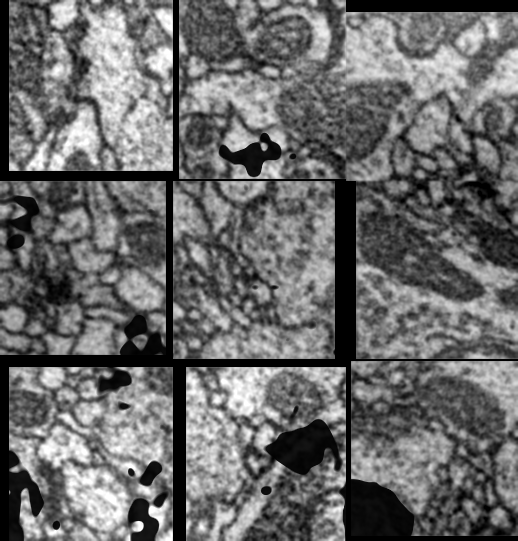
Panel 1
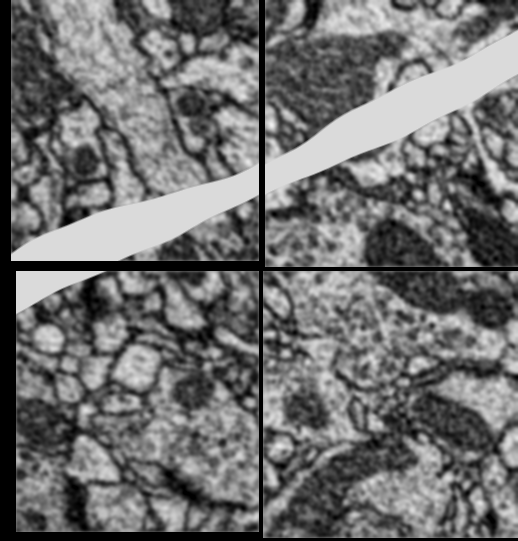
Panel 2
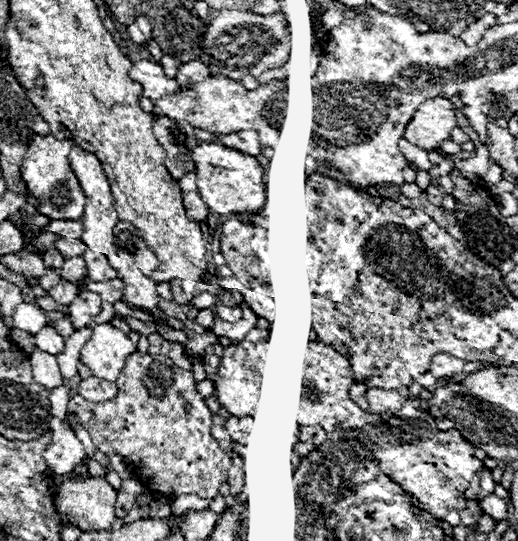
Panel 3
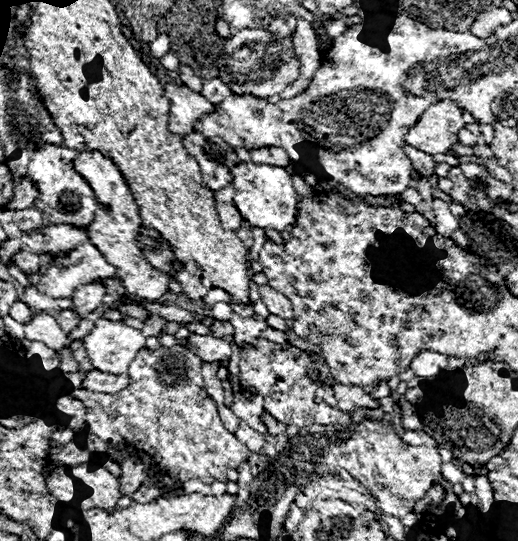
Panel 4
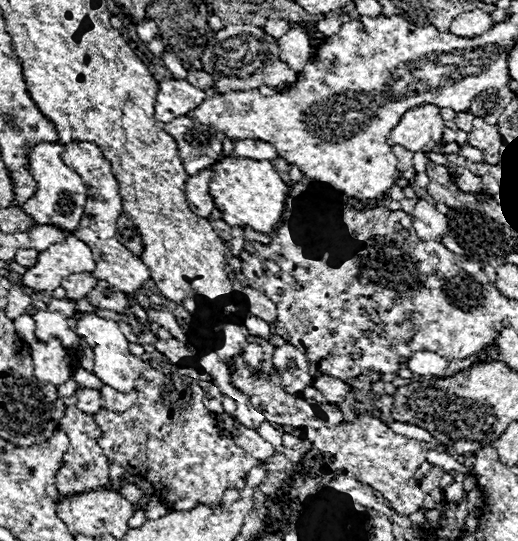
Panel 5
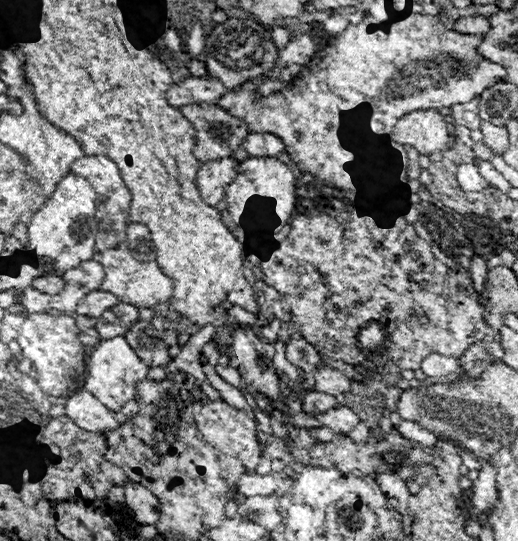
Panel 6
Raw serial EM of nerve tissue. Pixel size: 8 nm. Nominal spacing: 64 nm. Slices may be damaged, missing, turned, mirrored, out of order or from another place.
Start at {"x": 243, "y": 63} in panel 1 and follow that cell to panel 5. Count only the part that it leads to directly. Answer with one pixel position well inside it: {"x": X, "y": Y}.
{"x": 200, "y": 79}

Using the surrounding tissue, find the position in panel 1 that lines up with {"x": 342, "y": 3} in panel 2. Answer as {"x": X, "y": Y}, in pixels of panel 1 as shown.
{"x": 358, "y": 51}

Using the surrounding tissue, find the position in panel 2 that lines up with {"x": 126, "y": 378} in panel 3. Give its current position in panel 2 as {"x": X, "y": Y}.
{"x": 162, "y": 395}

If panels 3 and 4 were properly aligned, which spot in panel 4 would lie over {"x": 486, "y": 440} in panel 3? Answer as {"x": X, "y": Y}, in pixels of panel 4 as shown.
{"x": 455, "y": 440}

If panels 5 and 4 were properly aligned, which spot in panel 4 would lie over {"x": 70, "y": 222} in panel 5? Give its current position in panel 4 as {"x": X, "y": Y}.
{"x": 78, "y": 226}

